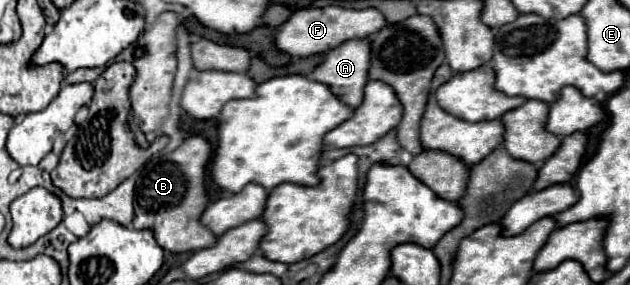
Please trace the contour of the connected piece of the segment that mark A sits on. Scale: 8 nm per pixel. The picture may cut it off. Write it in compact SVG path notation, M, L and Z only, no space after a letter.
M349 40L333 48L313 70L311 78L329 90L349 108L363 102L363 88L369 72L369 40Z

